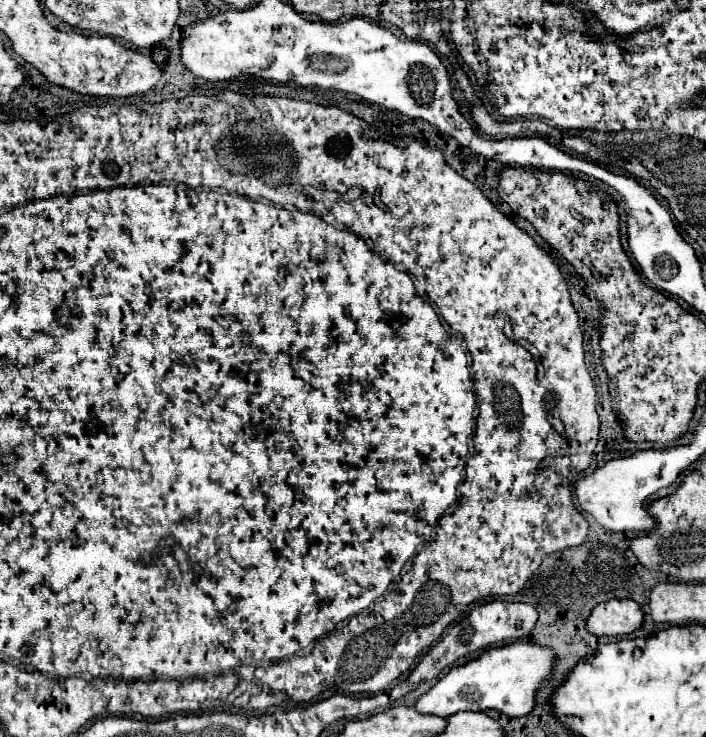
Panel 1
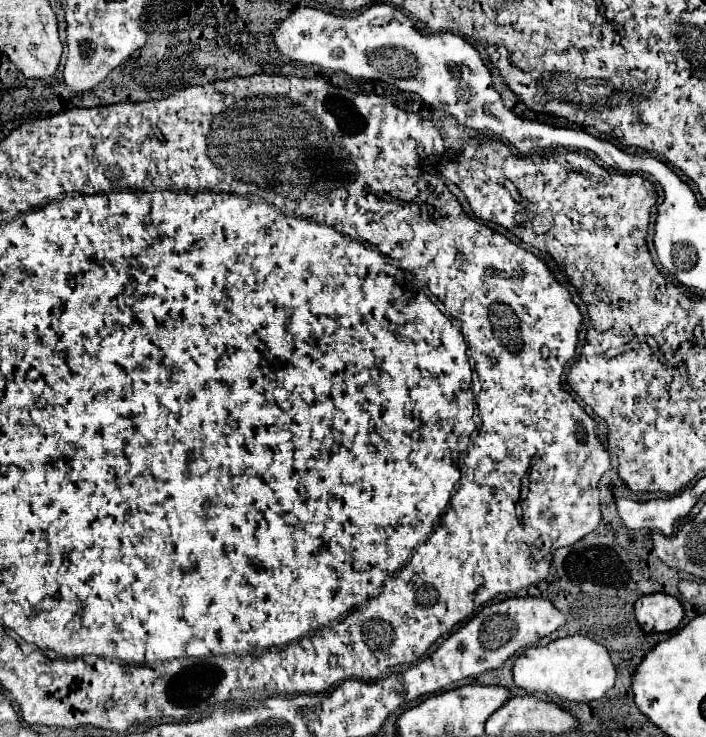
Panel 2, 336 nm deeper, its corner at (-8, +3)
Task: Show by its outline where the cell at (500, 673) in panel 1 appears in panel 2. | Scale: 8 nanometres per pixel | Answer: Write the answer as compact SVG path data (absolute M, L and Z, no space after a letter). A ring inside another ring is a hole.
M571 635L555 639L543 647L525 649L515 659L513 681L519 689L529 693L553 693L563 701L589 703L601 699L613 687L615 667L603 645L583 635Z

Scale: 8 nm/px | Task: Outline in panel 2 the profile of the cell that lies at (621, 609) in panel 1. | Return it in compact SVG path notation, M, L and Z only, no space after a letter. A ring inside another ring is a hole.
M667 593L645 595L645 597L637 599L633 609L635 609L635 617L637 617L637 623L641 625L641 629L647 625L649 633L673 631L679 625L679 621L683 619L681 603Z

